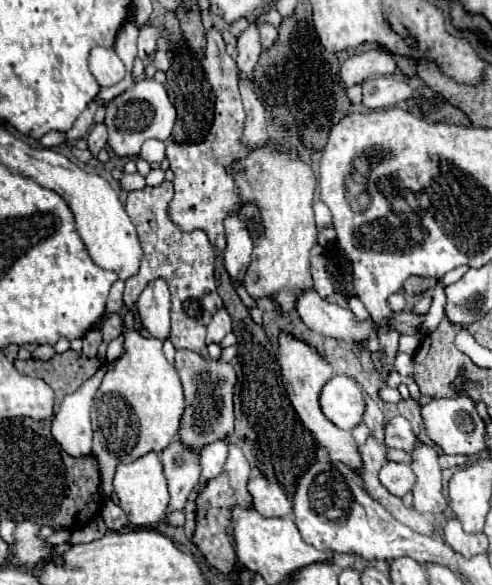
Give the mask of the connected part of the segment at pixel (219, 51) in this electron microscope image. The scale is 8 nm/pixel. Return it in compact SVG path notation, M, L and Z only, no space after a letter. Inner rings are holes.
M209 28L207 32L207 44L203 50L203 56L199 60L201 70L205 72L207 82L211 84L215 92L215 116L209 134L205 136L203 142L175 142L175 140L165 140L167 148L167 160L171 164L171 170L175 172L175 196L167 206L169 218L175 222L177 228L183 232L193 232L193 230L203 230L209 236L209 242L217 248L225 248L223 240L223 216L227 216L227 208L235 204L237 188L231 176L227 176L227 168L249 154L249 150L241 144L239 136L243 132L245 124L245 112L239 96L239 86L237 86L237 68L233 58L225 52L225 42L217 28Z

